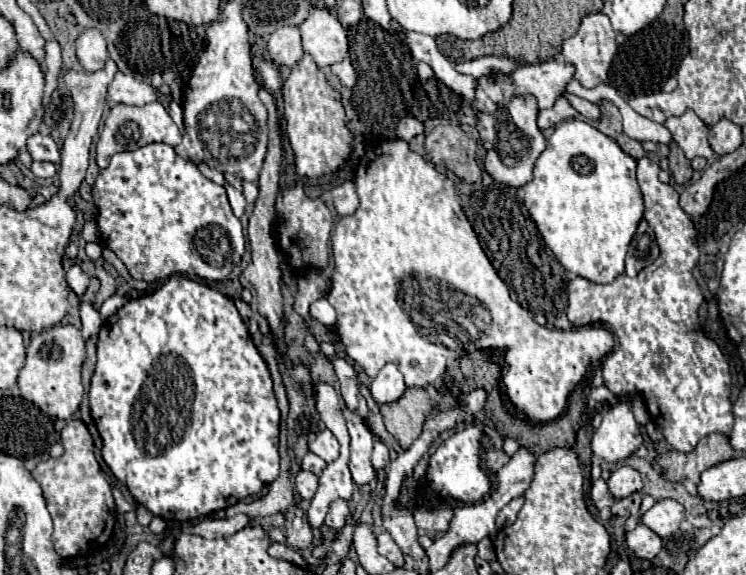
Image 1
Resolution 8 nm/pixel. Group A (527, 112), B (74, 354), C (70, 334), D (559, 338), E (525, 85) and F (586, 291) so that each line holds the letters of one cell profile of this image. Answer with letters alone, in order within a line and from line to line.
A
B C
D
E
F

